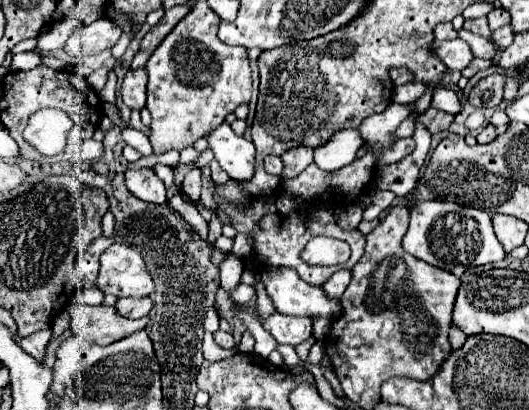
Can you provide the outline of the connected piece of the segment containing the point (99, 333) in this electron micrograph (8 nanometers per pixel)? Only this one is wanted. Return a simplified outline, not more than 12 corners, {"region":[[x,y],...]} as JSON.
{"region":[[71,306],[71,334],[117,342],[149,324],[113,306]]}

